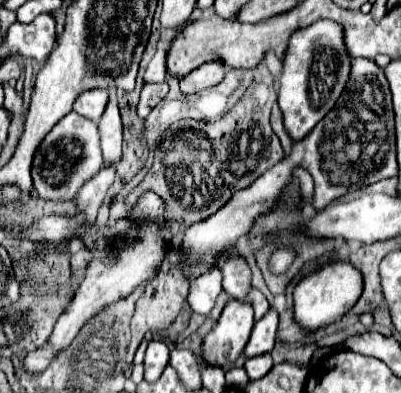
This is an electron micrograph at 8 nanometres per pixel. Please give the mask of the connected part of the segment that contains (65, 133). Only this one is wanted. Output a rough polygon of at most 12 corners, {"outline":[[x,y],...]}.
{"outline":[[70,112],[34,154],[34,192],[72,200],[102,168],[98,124]]}

